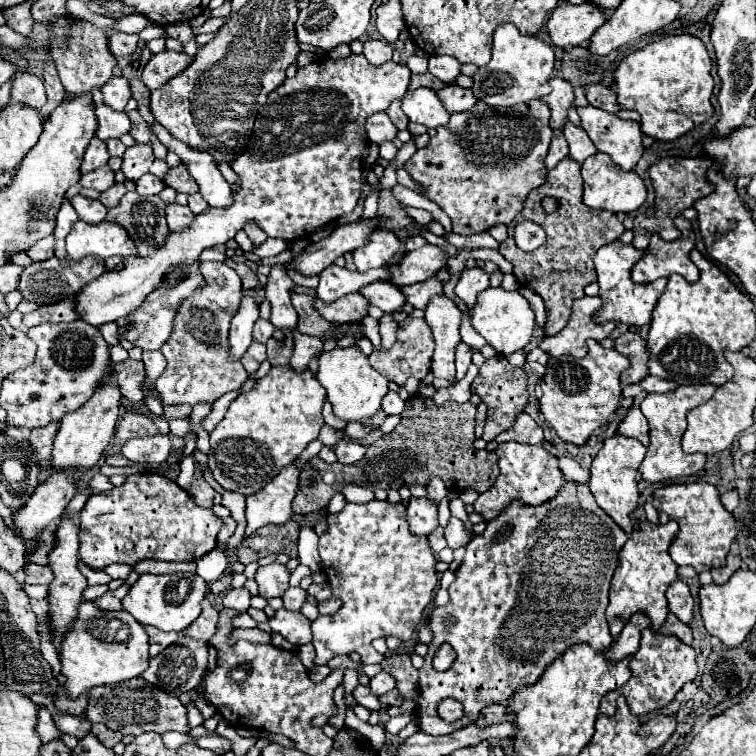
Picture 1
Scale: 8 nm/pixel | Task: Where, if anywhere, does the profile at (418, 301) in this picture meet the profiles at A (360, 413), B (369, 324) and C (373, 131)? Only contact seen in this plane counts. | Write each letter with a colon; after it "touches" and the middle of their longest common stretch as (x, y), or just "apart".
A: apart
B: apart
C: apart

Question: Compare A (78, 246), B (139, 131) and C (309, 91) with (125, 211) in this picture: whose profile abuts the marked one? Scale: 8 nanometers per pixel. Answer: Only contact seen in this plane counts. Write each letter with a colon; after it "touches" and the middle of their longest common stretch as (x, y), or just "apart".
A: touches (125, 231)
B: apart
C: touches (156, 249)

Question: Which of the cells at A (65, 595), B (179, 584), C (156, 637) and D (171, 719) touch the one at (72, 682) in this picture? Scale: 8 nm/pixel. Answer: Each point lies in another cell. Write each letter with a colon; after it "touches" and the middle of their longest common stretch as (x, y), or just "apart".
A: touches (72, 622)
B: touches (133, 617)
C: touches (147, 641)
D: touches (114, 683)

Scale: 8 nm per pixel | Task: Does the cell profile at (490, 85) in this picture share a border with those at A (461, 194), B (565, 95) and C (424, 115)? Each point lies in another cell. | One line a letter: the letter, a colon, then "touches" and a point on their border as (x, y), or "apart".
A: touches (507, 106)
B: touches (549, 87)
C: apart

